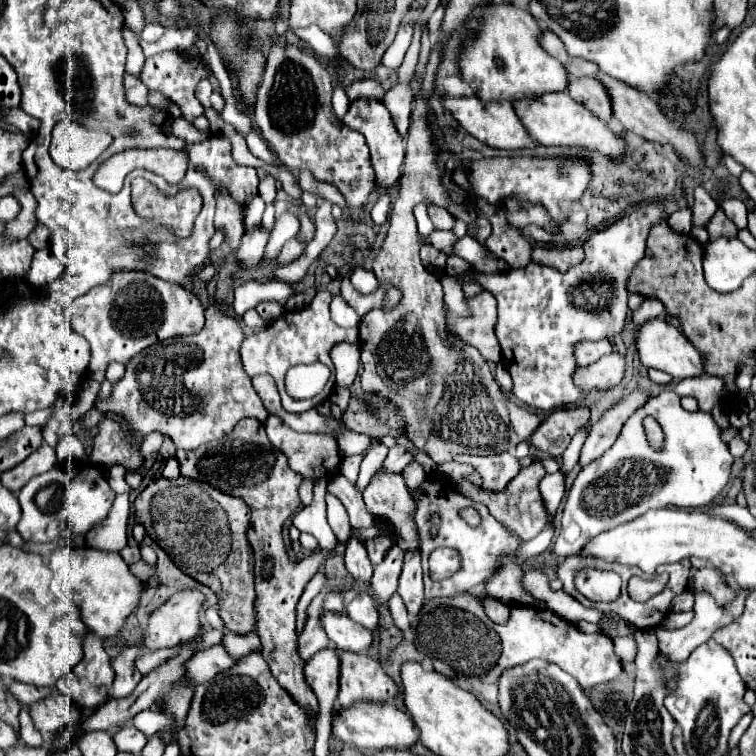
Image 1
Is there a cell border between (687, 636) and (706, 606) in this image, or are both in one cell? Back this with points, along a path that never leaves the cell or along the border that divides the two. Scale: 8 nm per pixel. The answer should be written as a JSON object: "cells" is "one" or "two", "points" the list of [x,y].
{"cells":"one","points":[[699,622]]}

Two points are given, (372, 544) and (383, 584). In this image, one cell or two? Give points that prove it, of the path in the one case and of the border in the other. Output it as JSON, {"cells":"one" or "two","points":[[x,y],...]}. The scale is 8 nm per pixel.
{"cells":"two","points":[[374,567],[378,565],[378,563],[381,563],[382,559],[386,557],[386,553],[390,551],[394,544],[398,543]]}

